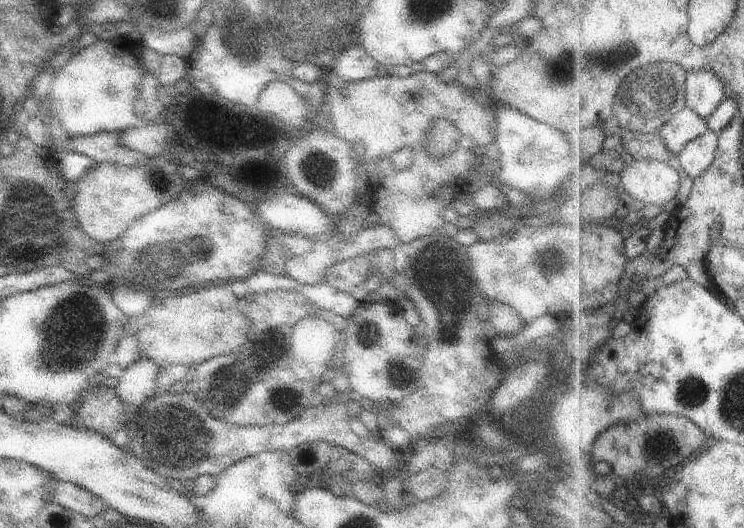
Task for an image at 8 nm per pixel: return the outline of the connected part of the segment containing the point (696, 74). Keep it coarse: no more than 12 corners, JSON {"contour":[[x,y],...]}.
{"contour":[[710,70],[689,71],[688,108],[709,119],[728,97]]}

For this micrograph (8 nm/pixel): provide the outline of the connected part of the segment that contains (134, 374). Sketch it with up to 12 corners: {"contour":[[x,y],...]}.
{"contour":[[141,357],[116,387],[132,410],[156,395],[160,366]]}

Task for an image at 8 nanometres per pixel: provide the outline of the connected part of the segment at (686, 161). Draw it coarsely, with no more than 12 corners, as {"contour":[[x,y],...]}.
{"contour":[[708,131],[677,154],[675,163],[694,179],[716,162],[721,134]]}

